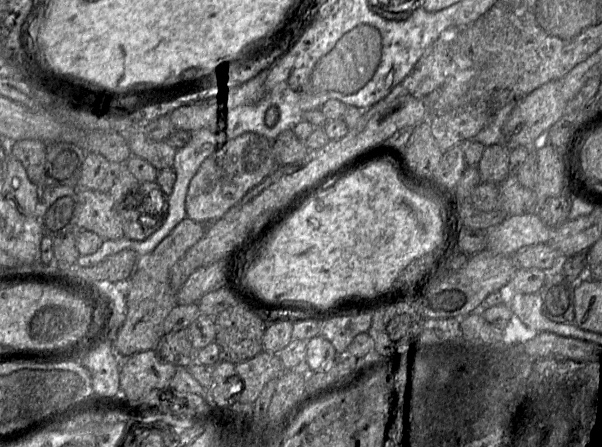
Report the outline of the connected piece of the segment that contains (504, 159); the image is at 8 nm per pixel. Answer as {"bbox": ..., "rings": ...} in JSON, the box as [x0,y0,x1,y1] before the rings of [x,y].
{"bbox":[478,144,511,184],"rings":[[[504,144],[487,146],[478,164],[482,182],[500,184],[509,174],[511,150]]]}

